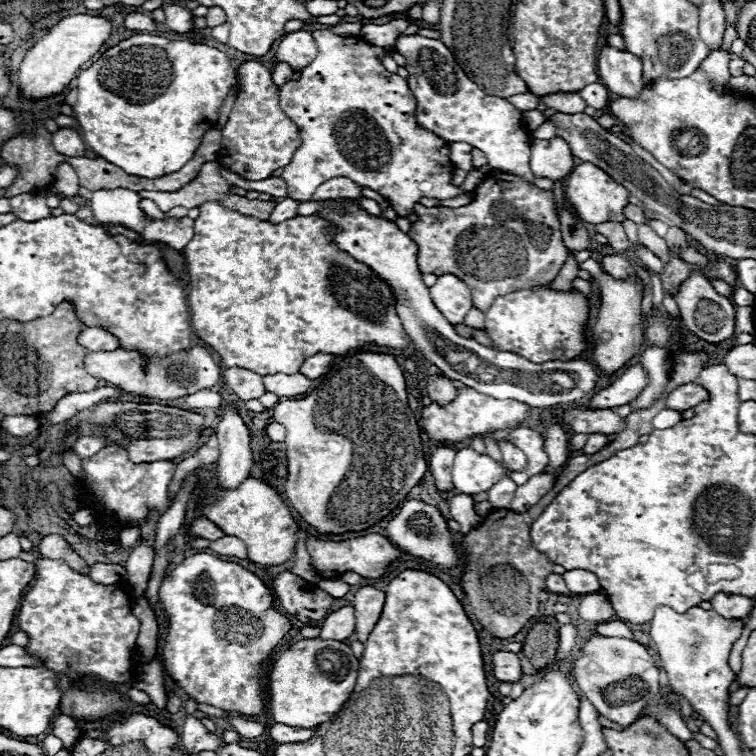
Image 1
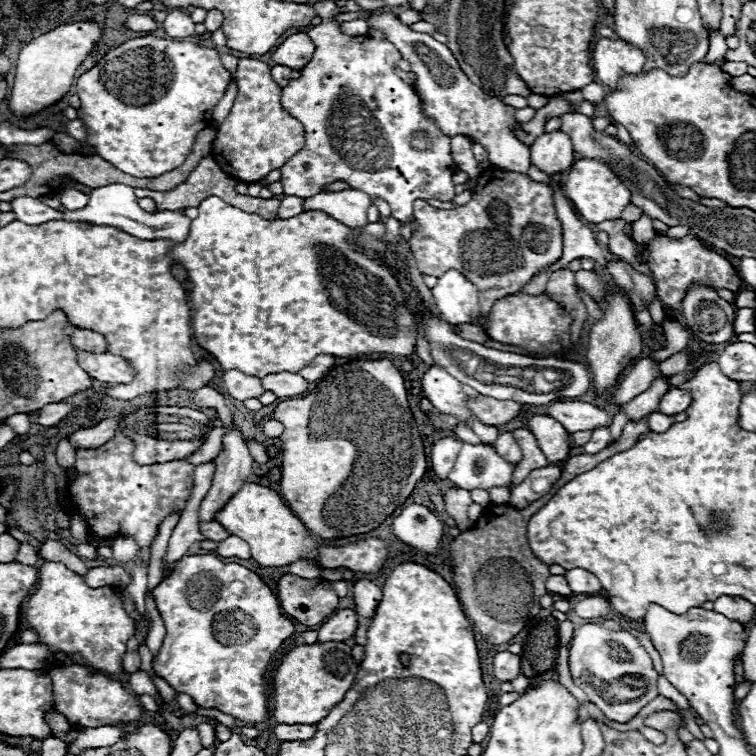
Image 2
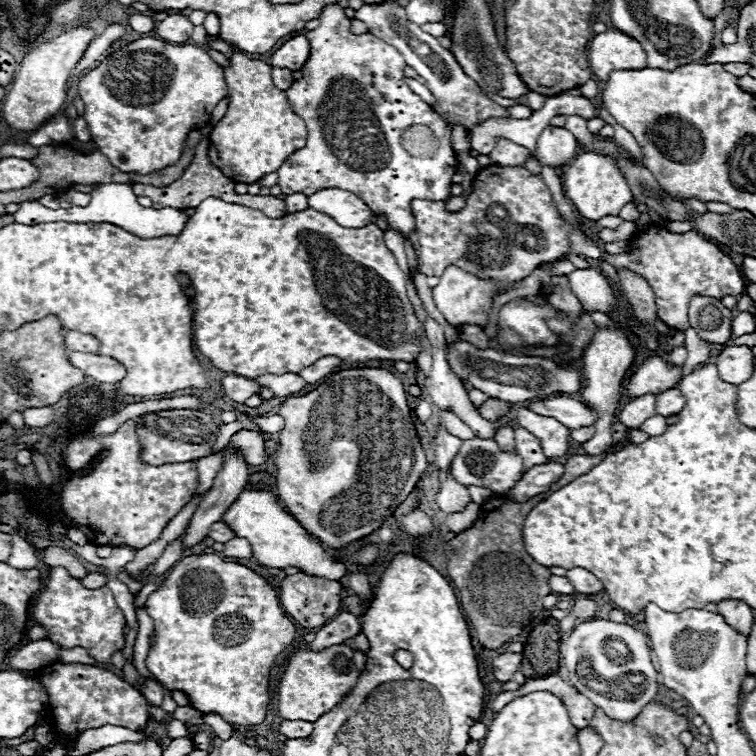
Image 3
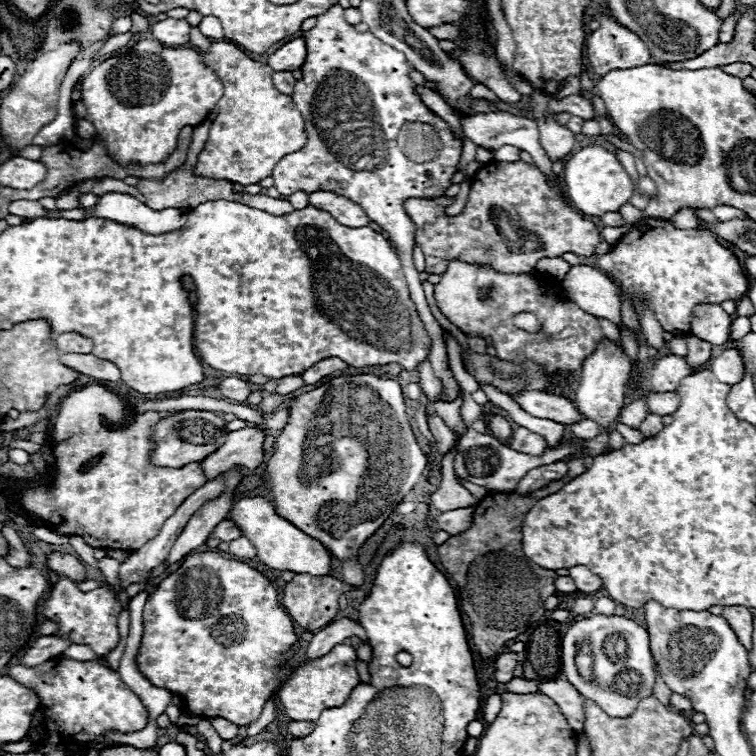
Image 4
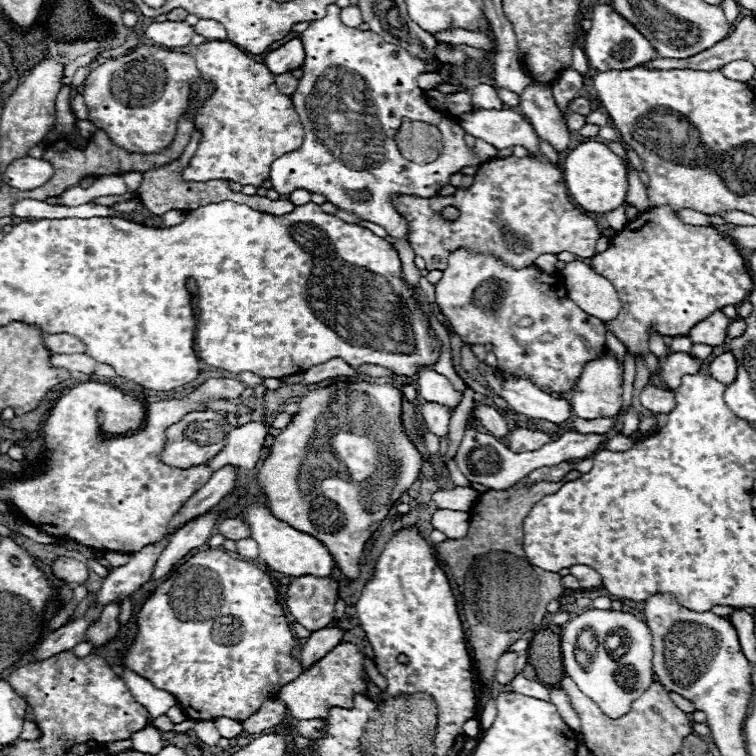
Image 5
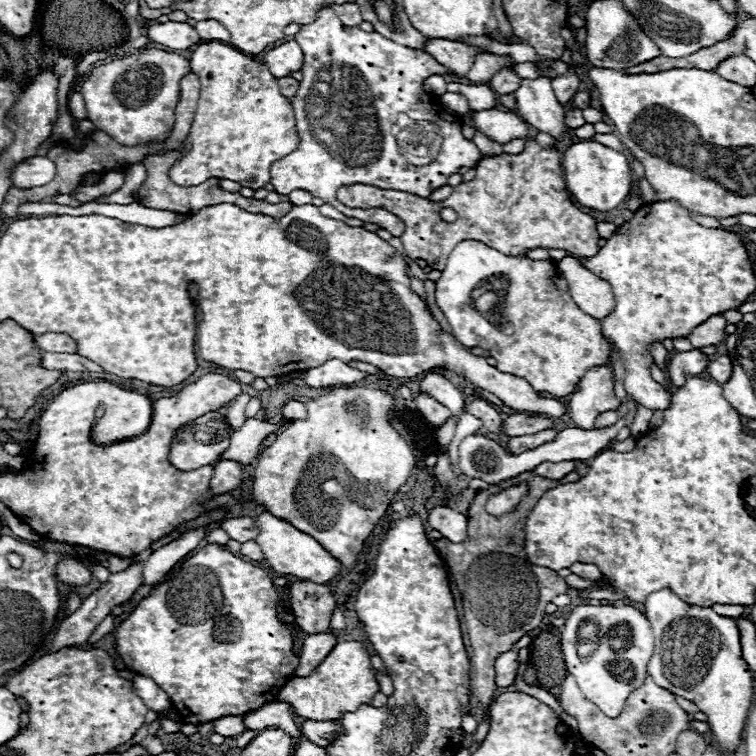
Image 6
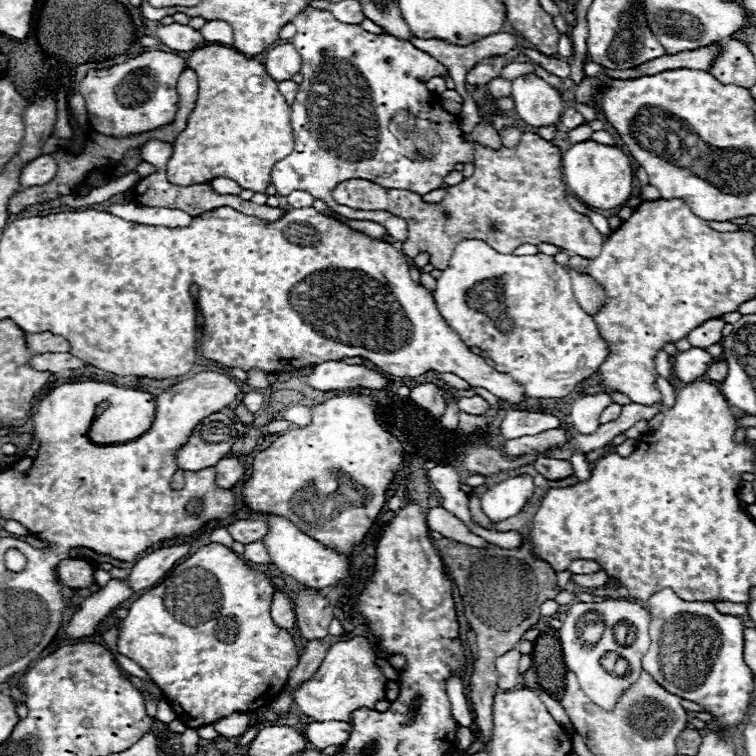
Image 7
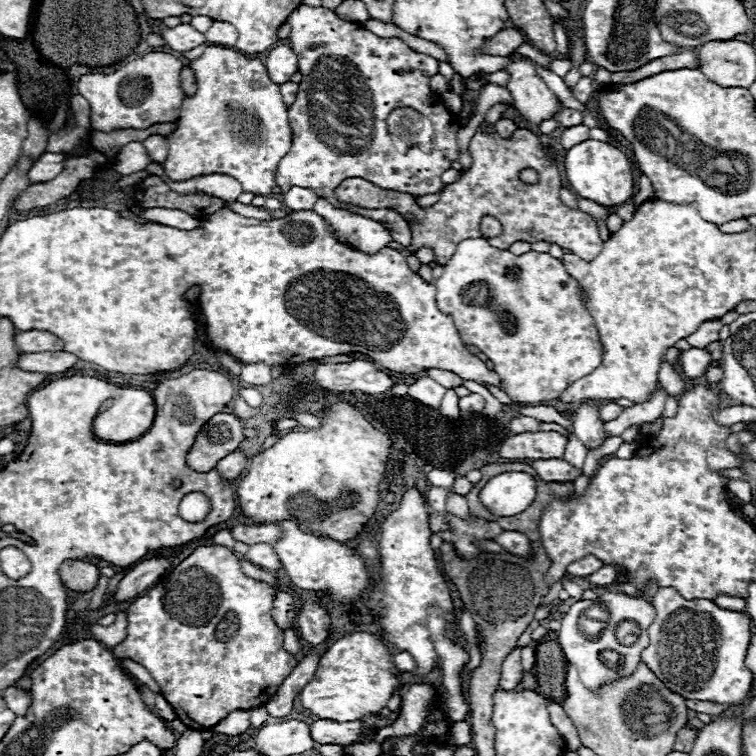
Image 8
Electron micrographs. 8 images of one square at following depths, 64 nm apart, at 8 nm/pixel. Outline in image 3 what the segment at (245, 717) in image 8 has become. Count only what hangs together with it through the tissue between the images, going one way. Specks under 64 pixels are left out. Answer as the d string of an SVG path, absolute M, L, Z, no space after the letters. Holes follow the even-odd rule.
M206 714L204 724L210 728L210 732L214 732L222 740L228 740L234 734L234 726L228 724L224 718L220 718L218 714Z

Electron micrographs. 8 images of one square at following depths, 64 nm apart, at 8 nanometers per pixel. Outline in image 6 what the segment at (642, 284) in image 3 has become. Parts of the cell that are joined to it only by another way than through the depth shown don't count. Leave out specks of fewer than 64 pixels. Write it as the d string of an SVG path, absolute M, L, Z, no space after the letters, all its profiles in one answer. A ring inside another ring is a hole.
M652 344L652 356L654 356L654 362L656 362L656 366L660 368L660 370L666 370L666 362L668 362L668 358L670 358L670 352L662 346L662 344Z

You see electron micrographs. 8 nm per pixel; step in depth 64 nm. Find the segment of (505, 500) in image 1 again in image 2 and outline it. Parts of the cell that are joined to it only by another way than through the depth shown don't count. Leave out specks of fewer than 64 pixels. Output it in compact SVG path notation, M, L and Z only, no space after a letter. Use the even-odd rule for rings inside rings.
M502 486L502 488L490 488L490 502L496 504L506 504L510 500L510 488L512 486Z

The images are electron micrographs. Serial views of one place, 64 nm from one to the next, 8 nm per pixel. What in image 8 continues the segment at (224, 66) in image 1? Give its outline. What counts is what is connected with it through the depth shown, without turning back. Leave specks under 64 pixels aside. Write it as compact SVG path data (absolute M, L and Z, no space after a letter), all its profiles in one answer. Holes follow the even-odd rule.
M150 52L124 64L112 74L84 74L78 80L78 92L90 102L92 128L110 132L114 128L148 128L152 124L174 122L180 114L184 90L180 72L184 64L172 54Z

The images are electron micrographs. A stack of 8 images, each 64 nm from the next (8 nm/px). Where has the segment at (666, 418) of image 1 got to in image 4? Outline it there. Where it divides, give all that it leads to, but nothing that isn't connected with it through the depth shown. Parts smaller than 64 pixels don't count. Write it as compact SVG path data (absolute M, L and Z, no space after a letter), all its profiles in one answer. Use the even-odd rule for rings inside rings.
M648 414L646 420L640 424L638 430L640 430L644 436L654 436L654 434L658 434L662 428L664 428L662 418L660 418L658 414Z

